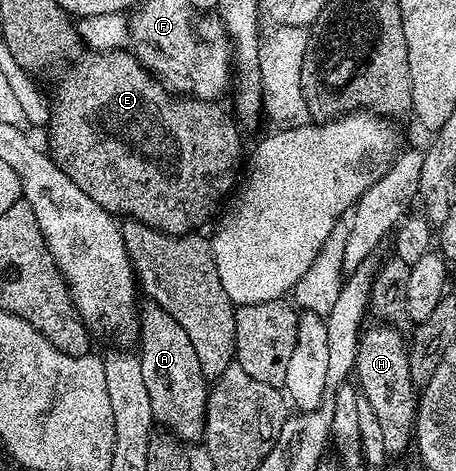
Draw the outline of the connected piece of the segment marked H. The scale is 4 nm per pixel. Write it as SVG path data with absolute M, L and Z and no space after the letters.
M372 324L360 334L354 381L362 399L370 403L370 408L378 418L382 439L386 442L386 451L390 455L404 455L407 454L404 452L408 448L411 450L414 445L418 404L418 389L410 379L406 337L401 330L393 329L390 325Z

